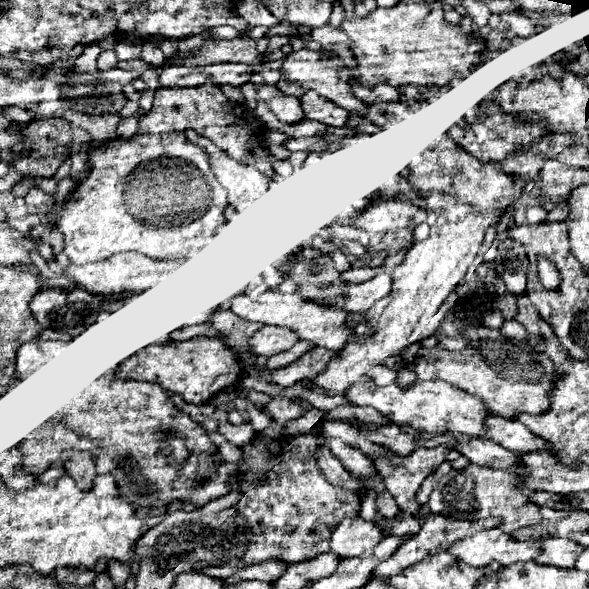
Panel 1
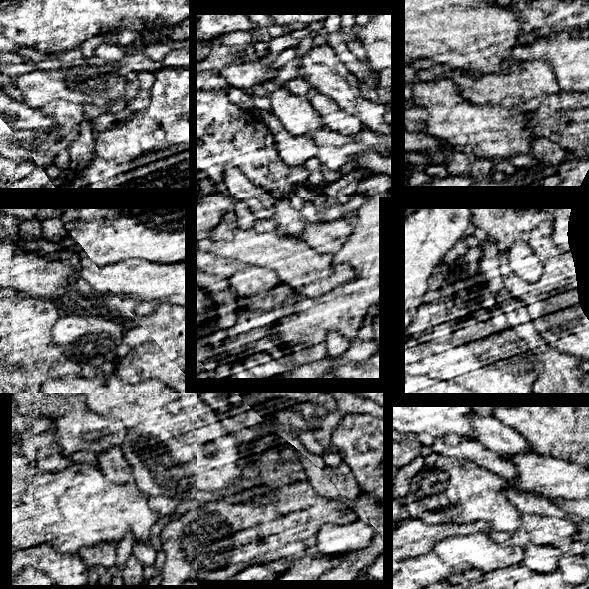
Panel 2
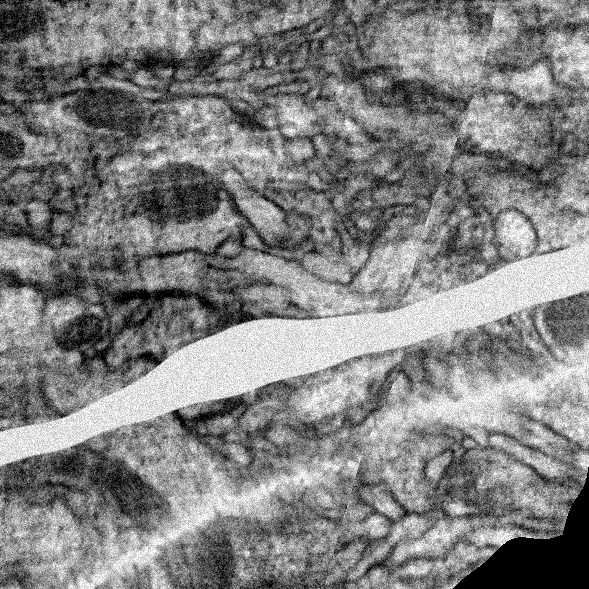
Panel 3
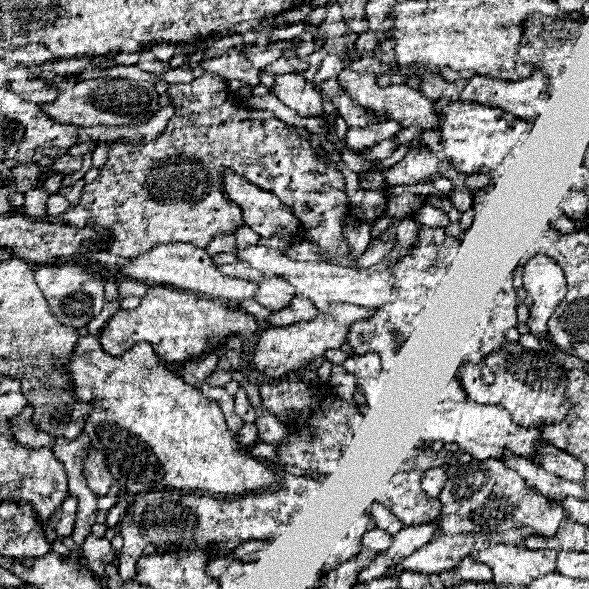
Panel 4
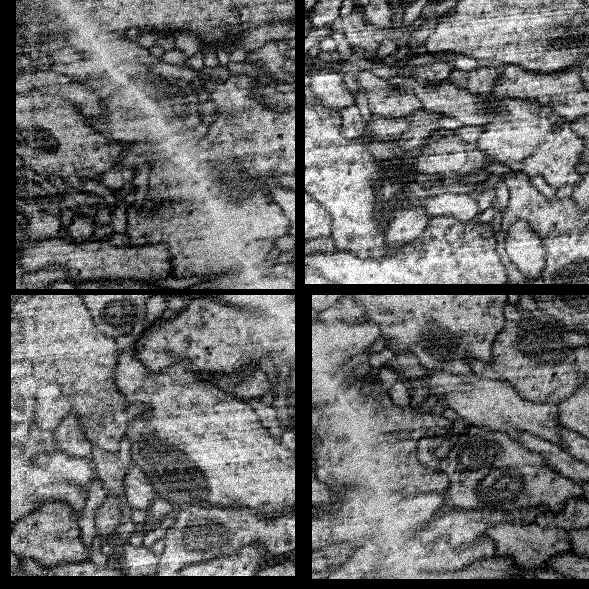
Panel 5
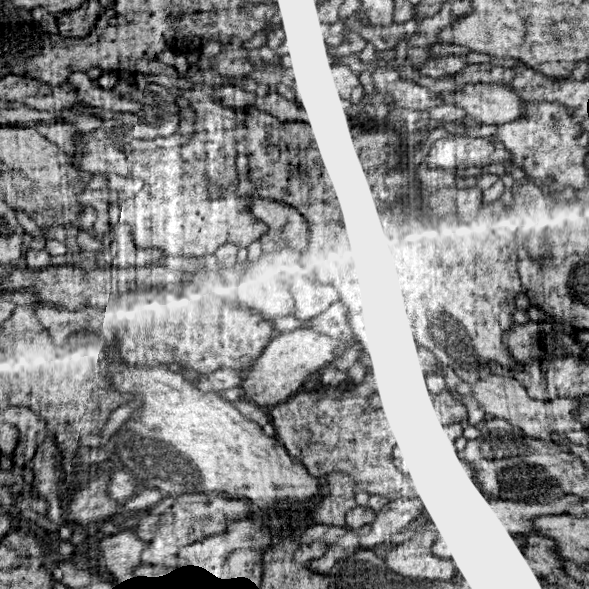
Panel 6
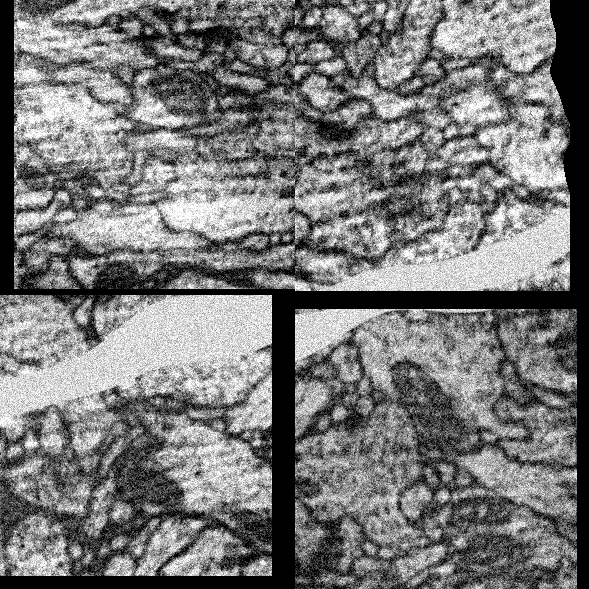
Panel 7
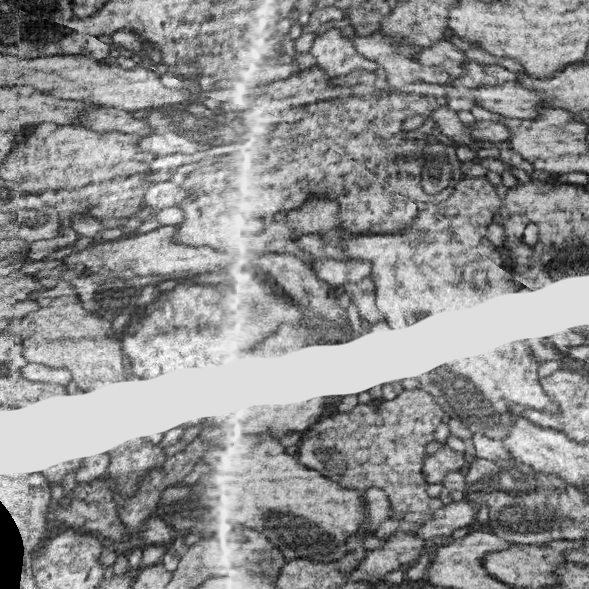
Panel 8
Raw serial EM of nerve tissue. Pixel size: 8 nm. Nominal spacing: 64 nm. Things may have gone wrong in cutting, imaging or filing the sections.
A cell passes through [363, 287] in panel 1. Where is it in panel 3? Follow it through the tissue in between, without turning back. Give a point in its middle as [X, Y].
[324, 269]

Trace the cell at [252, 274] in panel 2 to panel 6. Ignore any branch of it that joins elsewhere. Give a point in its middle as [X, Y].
[310, 300]

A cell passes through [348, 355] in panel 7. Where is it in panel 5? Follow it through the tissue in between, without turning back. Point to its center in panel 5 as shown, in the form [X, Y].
[346, 309]

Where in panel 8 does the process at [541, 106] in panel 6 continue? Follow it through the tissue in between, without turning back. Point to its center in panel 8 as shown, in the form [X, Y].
[554, 144]

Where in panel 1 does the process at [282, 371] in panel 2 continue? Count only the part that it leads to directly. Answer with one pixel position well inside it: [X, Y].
[282, 409]

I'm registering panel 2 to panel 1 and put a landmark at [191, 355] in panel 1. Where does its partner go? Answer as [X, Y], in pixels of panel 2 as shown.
[165, 325]

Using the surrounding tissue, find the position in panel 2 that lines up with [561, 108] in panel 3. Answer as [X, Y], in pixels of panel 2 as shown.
[567, 111]

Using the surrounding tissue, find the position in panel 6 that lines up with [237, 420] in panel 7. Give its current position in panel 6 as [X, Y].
[240, 394]

